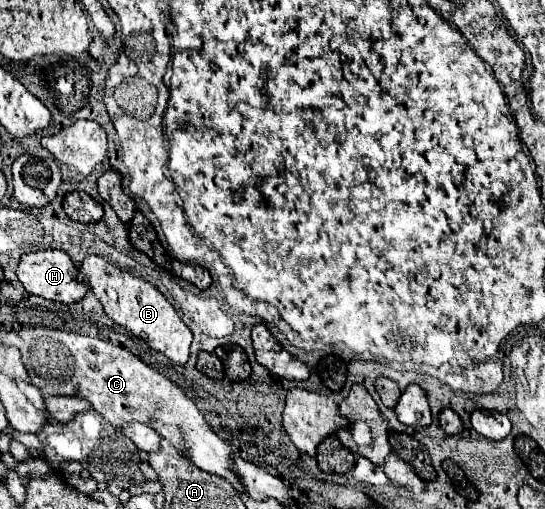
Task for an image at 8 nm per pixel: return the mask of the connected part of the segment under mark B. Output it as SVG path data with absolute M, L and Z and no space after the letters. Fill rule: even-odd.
M88 255L80 265L80 273L86 277L96 299L102 303L106 315L114 323L126 327L128 331L144 339L152 349L164 353L174 363L188 361L192 333L184 325L184 321L178 317L174 307L168 303L168 299L152 283L122 271L120 267L108 263L104 257L98 257L98 255Z

